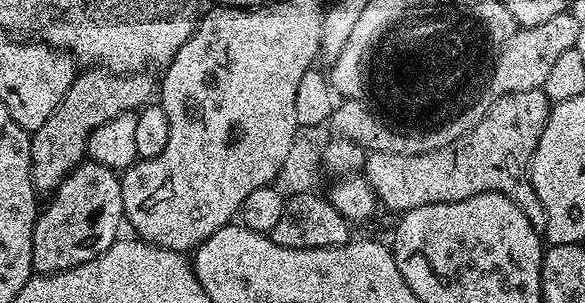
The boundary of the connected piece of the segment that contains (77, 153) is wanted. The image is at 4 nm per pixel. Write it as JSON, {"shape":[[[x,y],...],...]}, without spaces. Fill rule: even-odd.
{"shape":[[[87,68],[76,73],[73,84],[69,84],[69,92],[65,92],[61,104],[57,104],[55,114],[49,116],[49,120],[45,120],[45,124],[41,124],[41,128],[37,128],[31,134],[31,179],[40,195],[50,195],[51,191],[61,184],[64,176],[84,161],[87,152],[87,135],[93,132],[93,128],[113,120],[113,116],[121,116],[121,112],[130,110],[138,112],[156,97],[157,82],[149,75],[150,73],[147,72],[112,74],[110,70],[102,68]]]}

